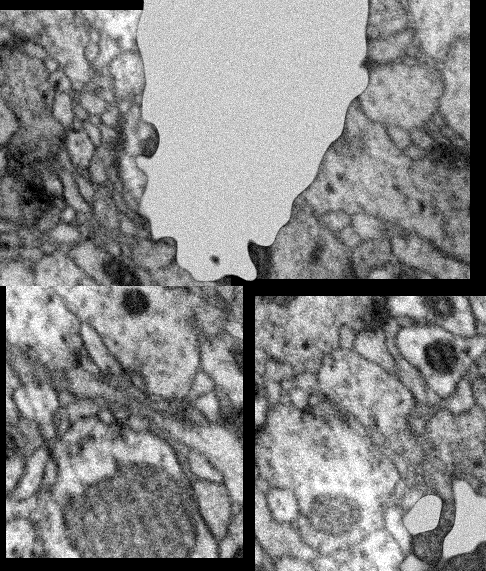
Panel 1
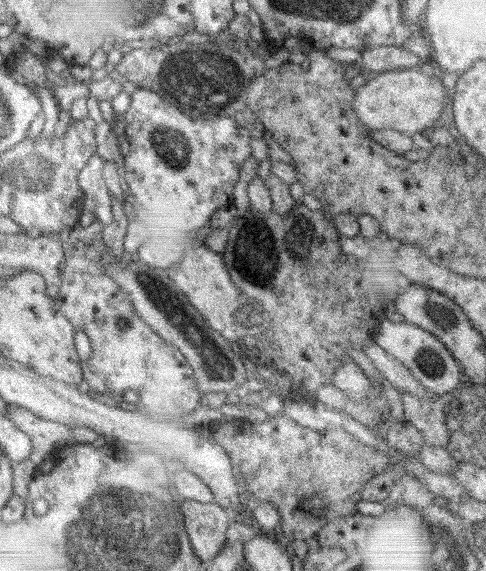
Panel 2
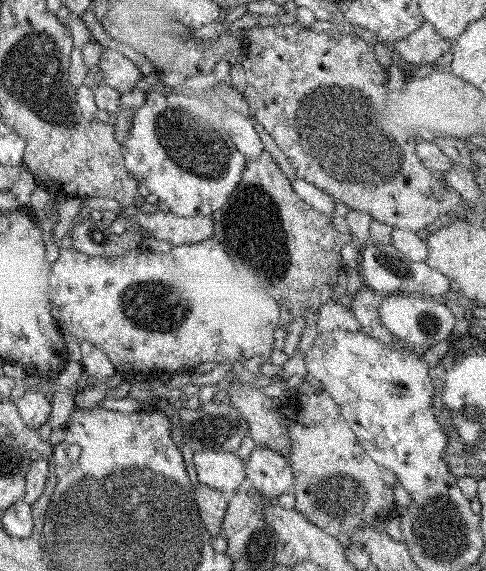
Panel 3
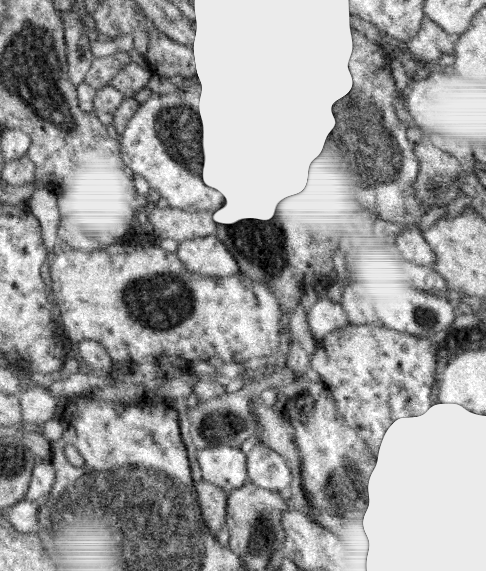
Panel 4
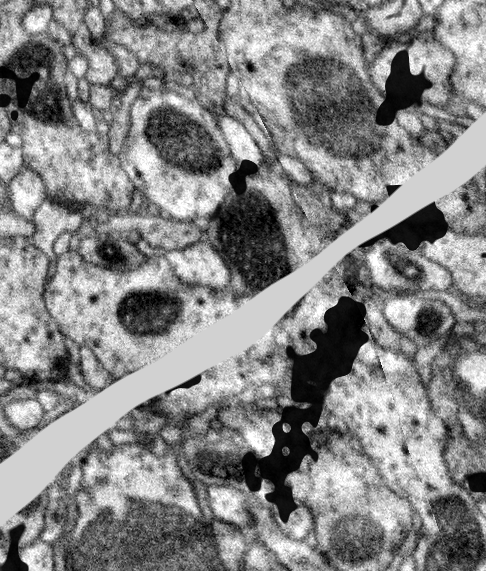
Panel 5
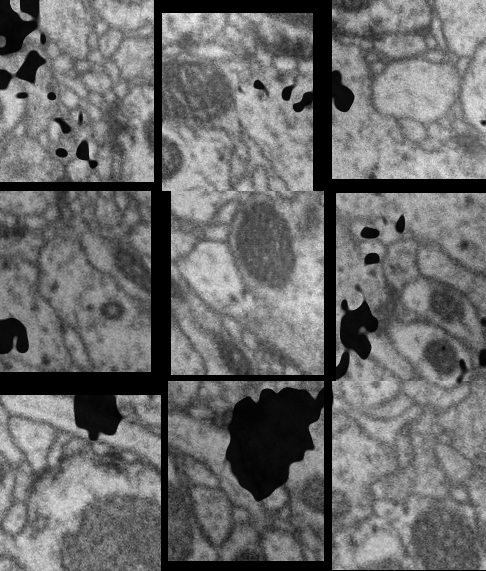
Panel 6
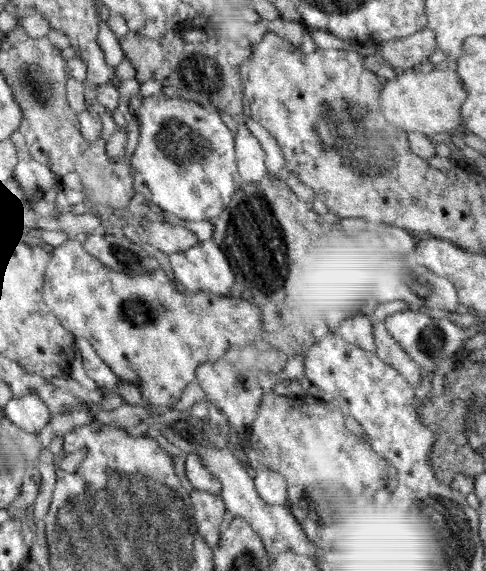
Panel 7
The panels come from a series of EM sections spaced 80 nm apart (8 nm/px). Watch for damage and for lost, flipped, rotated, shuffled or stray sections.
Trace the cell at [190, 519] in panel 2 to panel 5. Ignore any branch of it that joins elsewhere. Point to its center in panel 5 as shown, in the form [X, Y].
[231, 542]

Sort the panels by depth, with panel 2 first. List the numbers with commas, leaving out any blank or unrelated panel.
2, 6, 1, 7, 5, 3, 4

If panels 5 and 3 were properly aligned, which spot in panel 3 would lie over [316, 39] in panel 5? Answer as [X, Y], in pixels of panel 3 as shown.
[335, 72]

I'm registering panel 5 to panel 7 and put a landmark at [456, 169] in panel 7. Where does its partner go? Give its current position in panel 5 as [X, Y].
[439, 139]

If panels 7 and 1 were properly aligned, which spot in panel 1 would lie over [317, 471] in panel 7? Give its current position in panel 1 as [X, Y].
[328, 481]

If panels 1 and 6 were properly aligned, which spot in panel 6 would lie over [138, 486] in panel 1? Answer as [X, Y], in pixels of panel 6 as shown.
[131, 514]

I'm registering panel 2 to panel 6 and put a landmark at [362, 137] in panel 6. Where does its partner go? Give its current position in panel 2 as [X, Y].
[355, 149]

